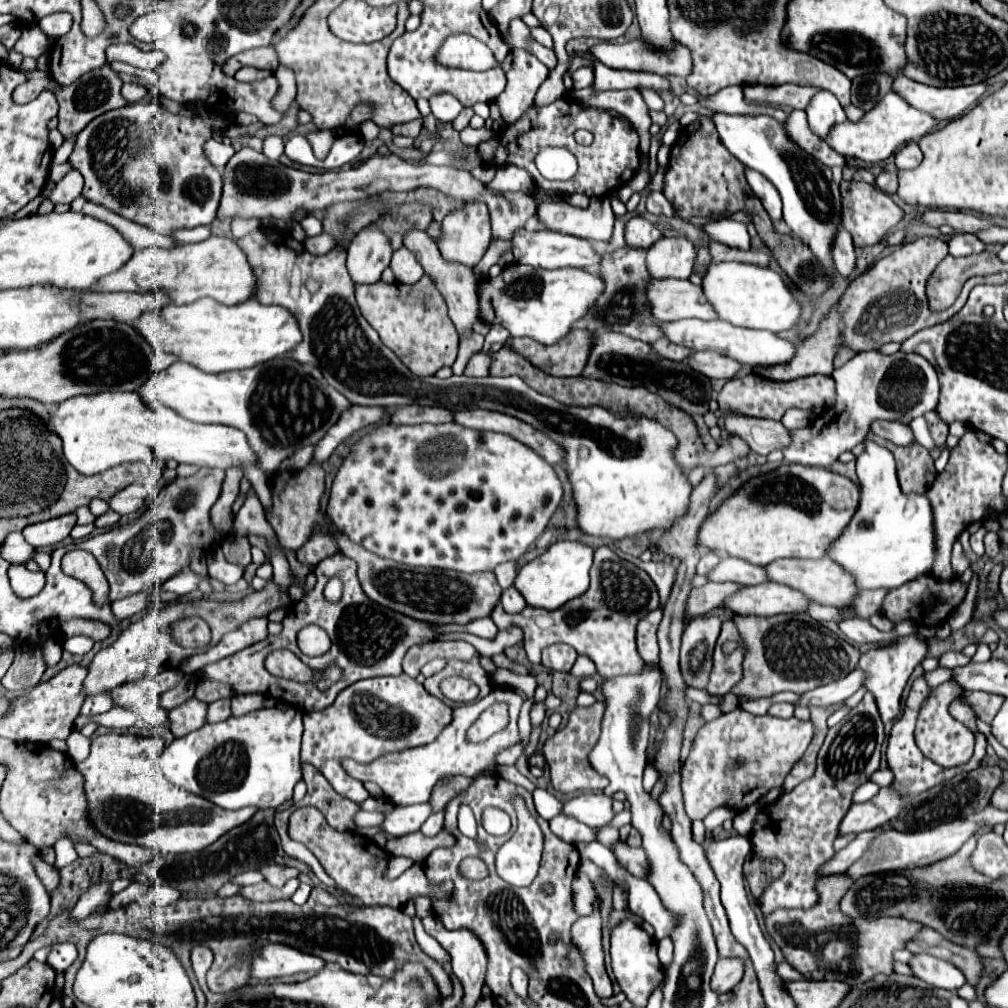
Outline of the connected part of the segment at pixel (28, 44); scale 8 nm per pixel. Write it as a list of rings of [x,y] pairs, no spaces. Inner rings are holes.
[[[37,25],[27,27],[27,29],[23,29],[23,33],[21,33],[21,37],[13,49],[25,57],[37,59],[47,49],[47,37],[39,31]]]

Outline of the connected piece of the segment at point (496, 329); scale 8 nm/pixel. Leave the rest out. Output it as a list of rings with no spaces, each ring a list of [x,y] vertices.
[[[491,325],[488,334],[485,336],[483,351],[489,351],[493,343],[499,342],[504,344],[509,336],[509,332],[501,325]]]

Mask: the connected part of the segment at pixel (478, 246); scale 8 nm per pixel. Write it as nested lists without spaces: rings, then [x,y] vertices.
[[[473,203],[449,213],[441,223],[441,235],[437,239],[443,259],[469,269],[475,269],[489,243],[489,209],[485,203]]]

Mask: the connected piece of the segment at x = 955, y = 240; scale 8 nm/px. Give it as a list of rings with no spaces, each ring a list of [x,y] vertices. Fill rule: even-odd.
[[[955,233],[951,239],[949,239],[949,253],[953,257],[963,257],[963,255],[971,255],[971,253],[981,253],[985,251],[985,243],[971,235],[971,233]]]

